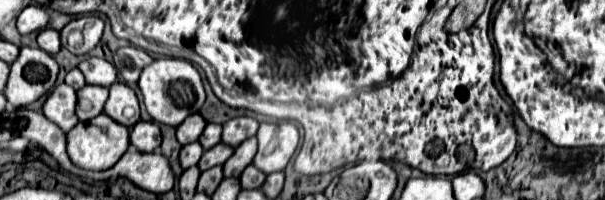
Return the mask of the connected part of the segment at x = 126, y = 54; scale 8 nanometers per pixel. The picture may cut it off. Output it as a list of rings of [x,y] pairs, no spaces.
[[[127,46],[127,48],[119,48],[113,54],[113,64],[119,70],[119,74],[125,78],[127,84],[135,86],[139,80],[139,74],[145,66],[149,66],[153,62],[153,58],[137,46]]]

